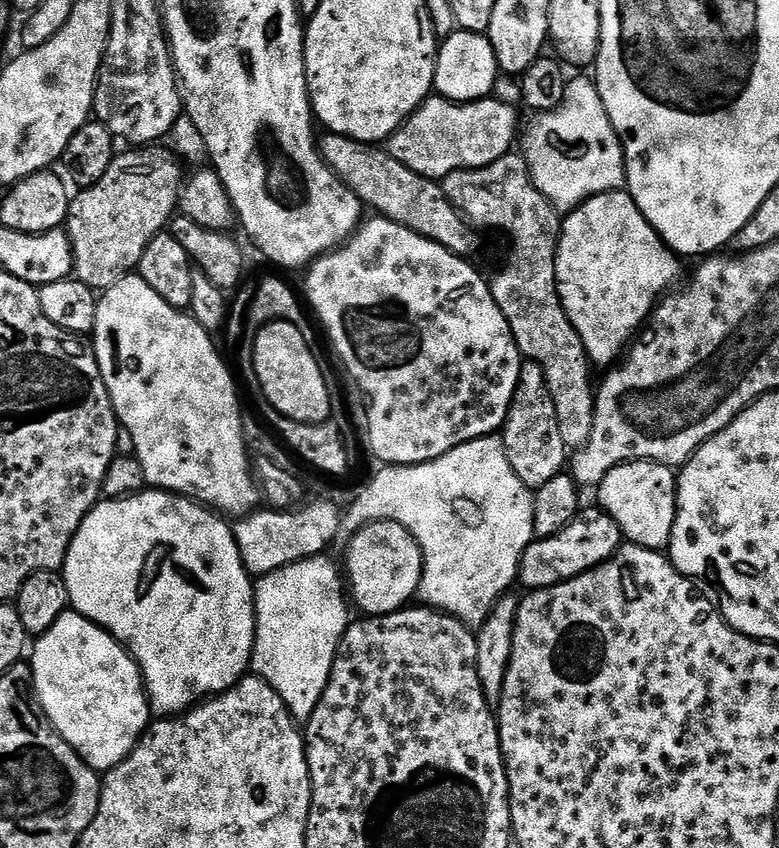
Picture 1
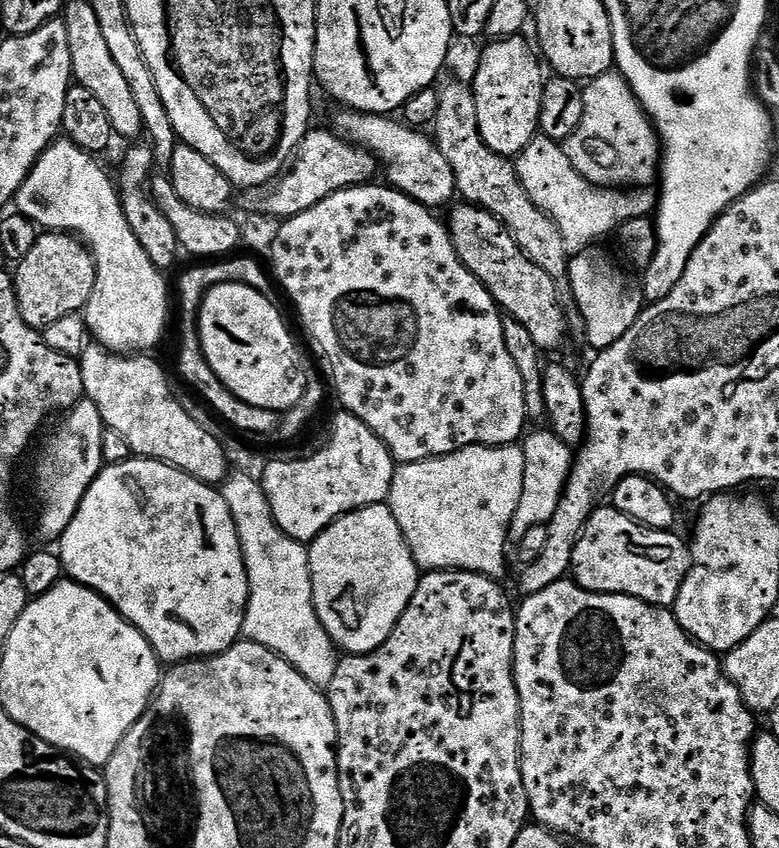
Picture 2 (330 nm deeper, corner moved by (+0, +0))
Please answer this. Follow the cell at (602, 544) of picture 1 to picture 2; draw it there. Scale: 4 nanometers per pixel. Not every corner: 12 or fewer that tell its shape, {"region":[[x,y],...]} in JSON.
{"region":[[611,506],[586,522],[571,579],[671,609],[692,564],[675,531]]}

